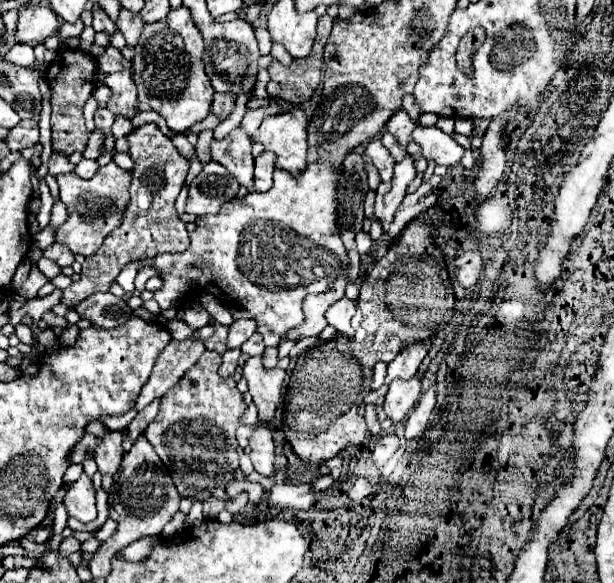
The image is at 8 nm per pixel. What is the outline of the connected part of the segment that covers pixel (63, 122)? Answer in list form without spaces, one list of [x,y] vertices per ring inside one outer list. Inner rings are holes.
[[[61,48],[57,50],[55,60],[49,64],[45,72],[45,80],[51,90],[51,144],[53,152],[71,154],[71,152],[83,152],[89,140],[89,132],[85,128],[83,120],[83,106],[97,88],[97,60],[81,50],[73,48]]]

